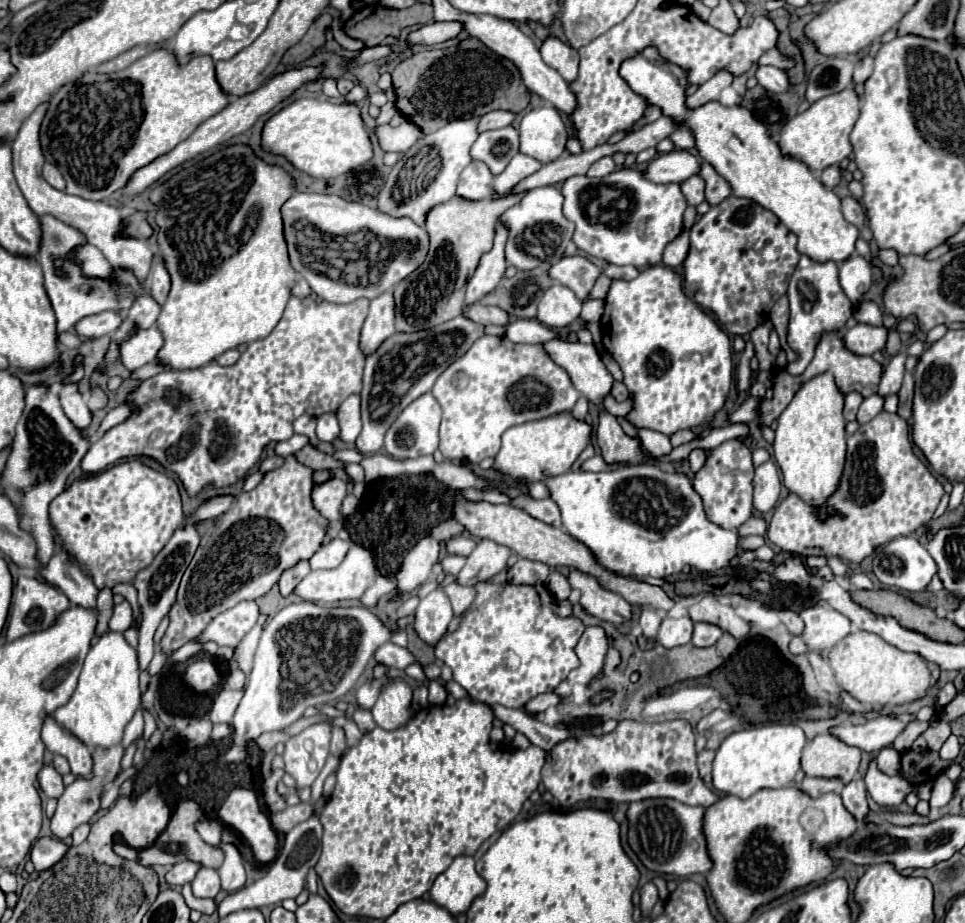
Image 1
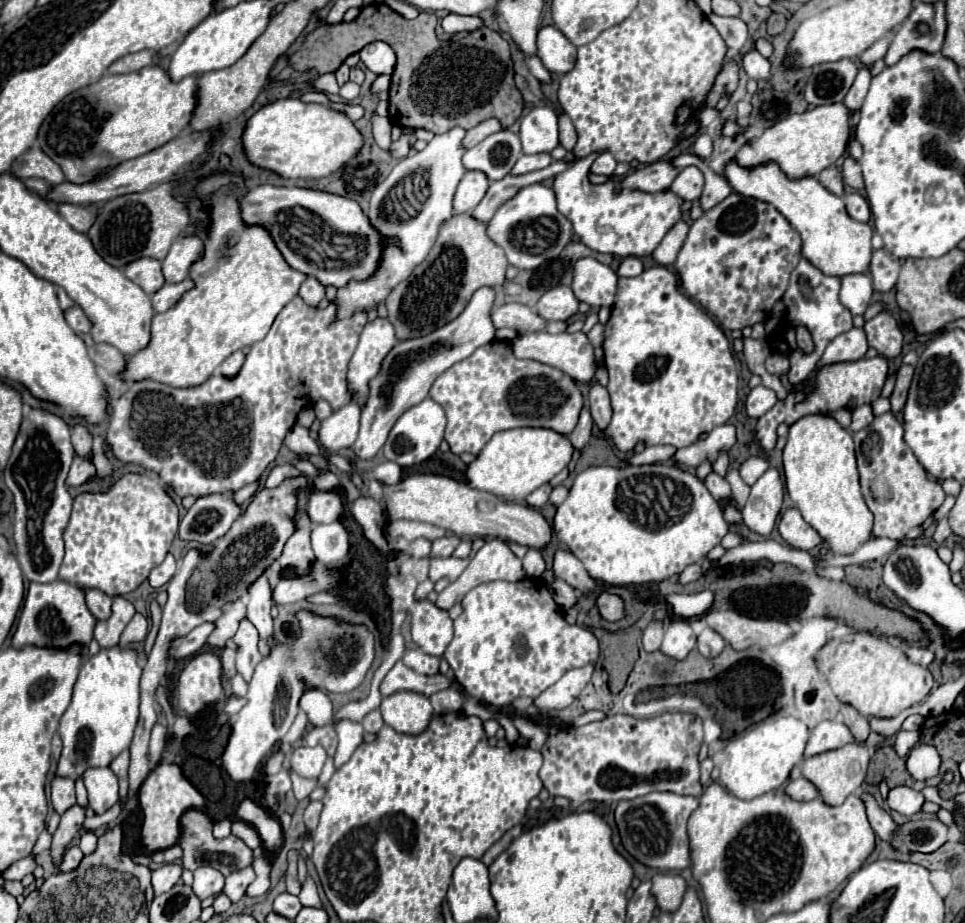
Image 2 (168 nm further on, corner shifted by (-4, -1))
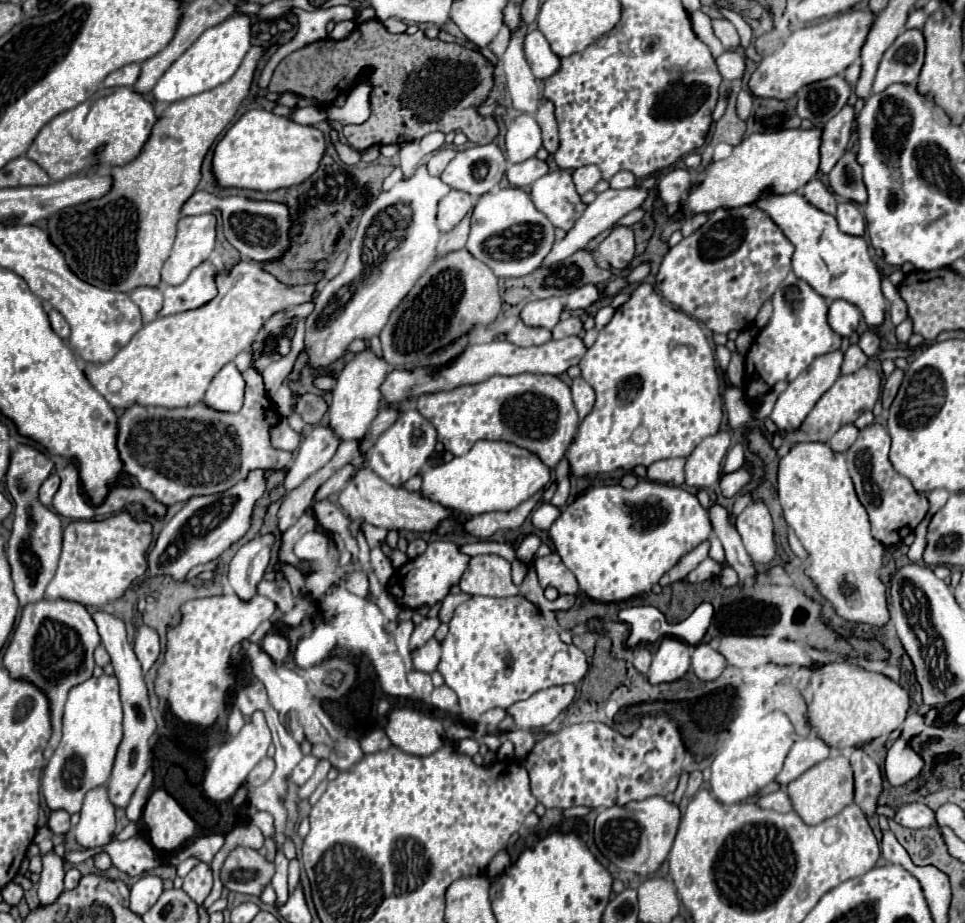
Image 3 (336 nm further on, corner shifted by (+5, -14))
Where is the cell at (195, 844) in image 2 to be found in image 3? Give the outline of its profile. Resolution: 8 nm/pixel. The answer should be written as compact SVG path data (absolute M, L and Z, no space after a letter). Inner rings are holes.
M233 848L221 868L221 882L229 892L239 892L239 894L251 894L251 896L259 896L263 886L269 884L271 876L275 872L275 866L271 862L267 862L267 858L263 854L259 854L257 850L251 848Z

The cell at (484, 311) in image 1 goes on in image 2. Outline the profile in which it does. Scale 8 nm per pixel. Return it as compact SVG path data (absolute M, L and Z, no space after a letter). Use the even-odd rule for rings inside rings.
M508 303L496 307L492 311L492 323L494 327L512 327L518 333L532 333L546 329L546 319L522 303Z

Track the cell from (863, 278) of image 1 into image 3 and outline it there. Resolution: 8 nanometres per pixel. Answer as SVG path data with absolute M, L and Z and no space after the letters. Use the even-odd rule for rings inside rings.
M833 300L829 306L829 326L841 334L841 336L849 336L857 324L861 320L861 312L855 304L847 302L847 300Z

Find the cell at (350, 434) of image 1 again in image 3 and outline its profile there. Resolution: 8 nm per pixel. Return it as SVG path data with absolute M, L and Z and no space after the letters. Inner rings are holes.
M317 426L301 442L295 462L285 476L285 488L291 490L299 486L305 478L309 478L313 472L323 468L333 458L339 444L341 444L341 438L337 438L331 426Z

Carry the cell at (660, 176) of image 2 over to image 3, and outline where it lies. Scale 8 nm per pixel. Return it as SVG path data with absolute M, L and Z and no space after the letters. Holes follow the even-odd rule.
M635 184L635 186L631 186L631 188L625 188L625 190L613 190L613 188L609 188L609 190L601 192L601 194L597 194L595 202L591 202L591 204L587 206L587 210L583 212L583 216L575 222L573 230L569 230L563 240L555 242L553 250L551 250L549 256L545 258L543 266L551 266L551 264L555 264L555 262L561 262L561 260L569 258L571 254L575 254L577 250L585 248L585 244L587 244L591 238L595 238L595 236L601 234L603 230L611 228L619 218L623 218L623 216L629 214L631 210L639 208L639 206L645 202L647 196L649 196L649 190L647 190L647 188L641 188L639 184Z

